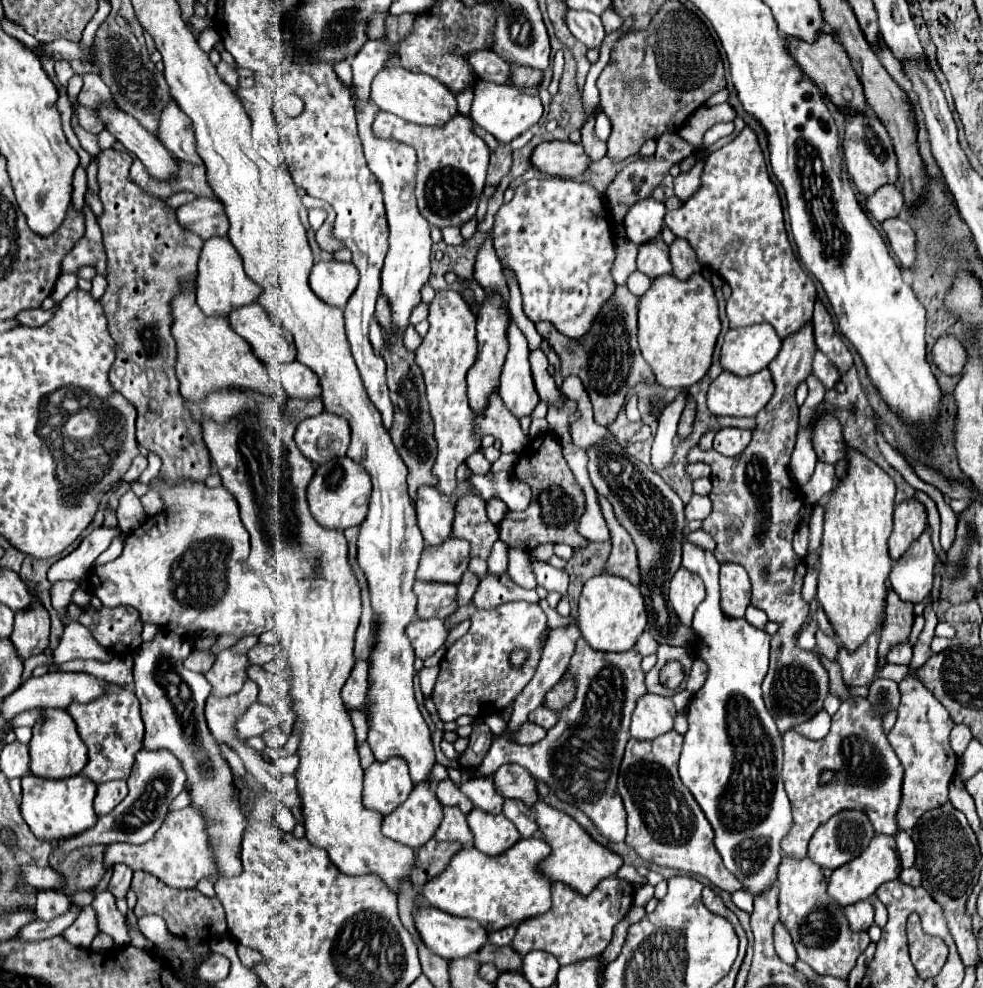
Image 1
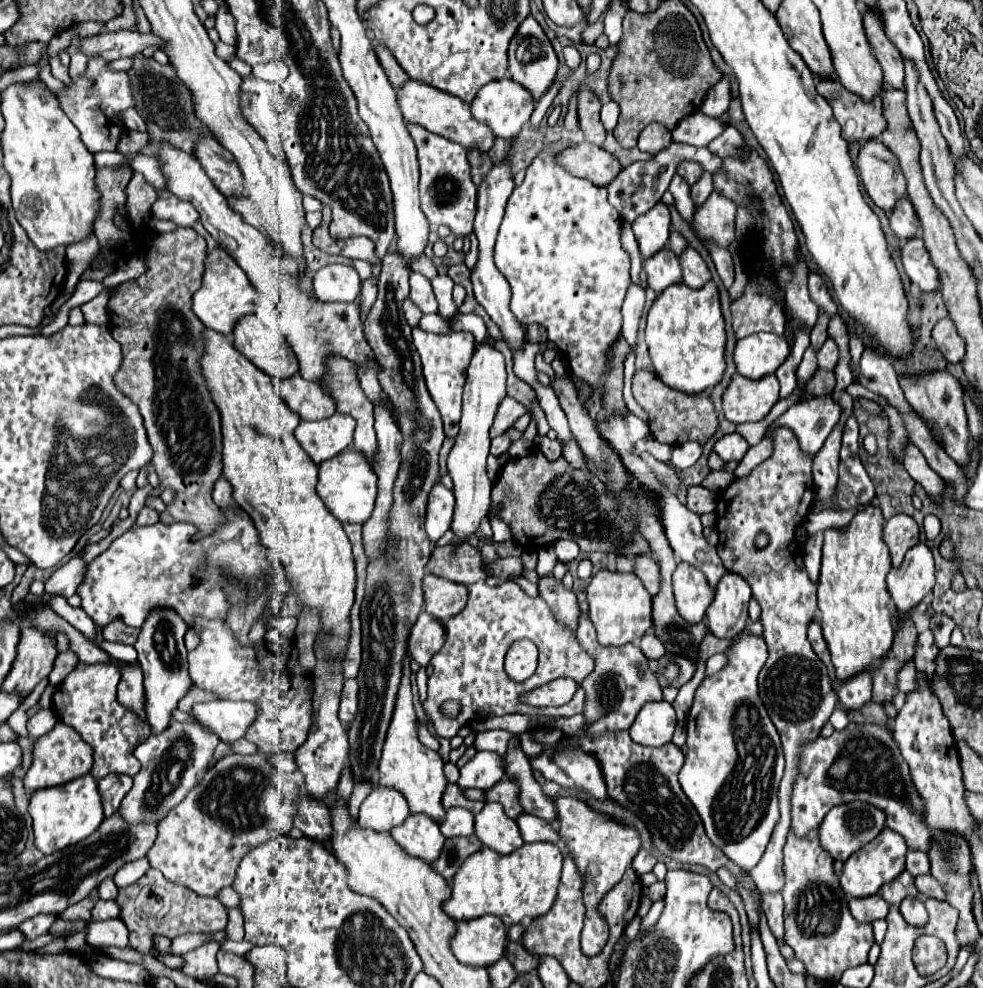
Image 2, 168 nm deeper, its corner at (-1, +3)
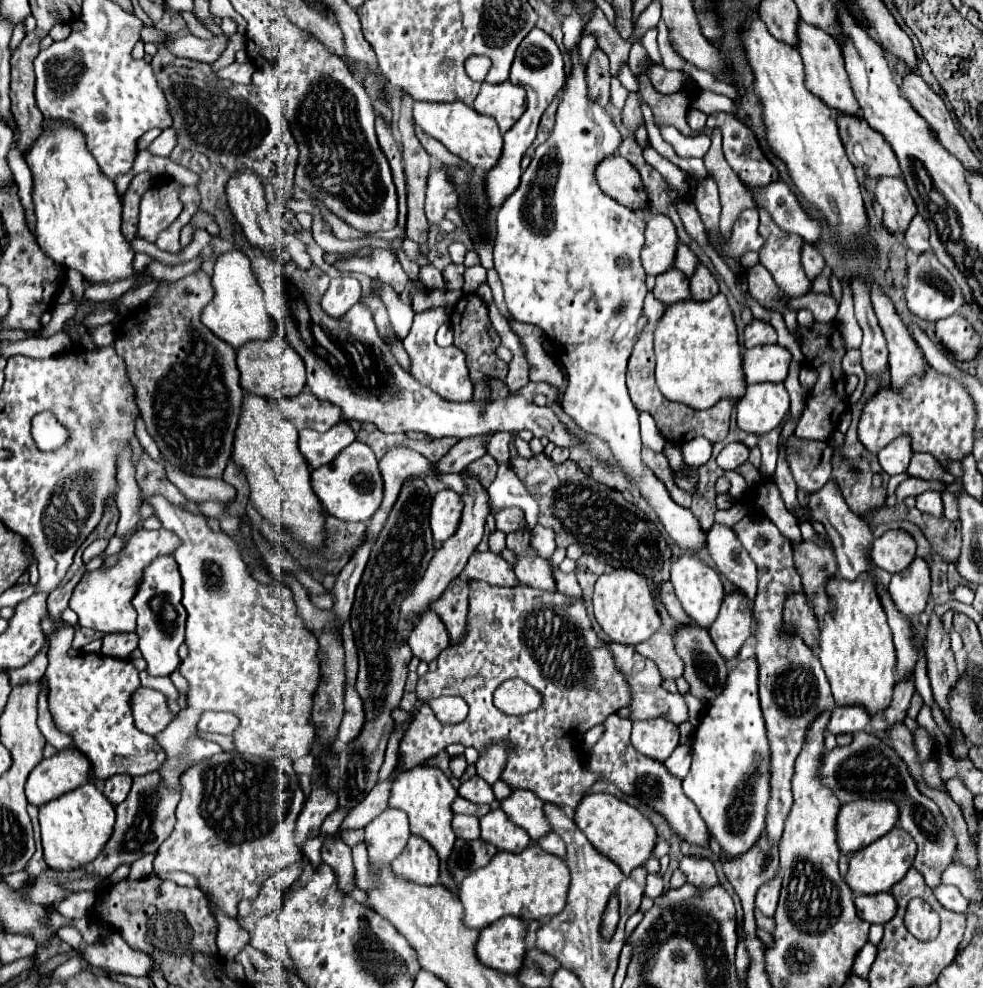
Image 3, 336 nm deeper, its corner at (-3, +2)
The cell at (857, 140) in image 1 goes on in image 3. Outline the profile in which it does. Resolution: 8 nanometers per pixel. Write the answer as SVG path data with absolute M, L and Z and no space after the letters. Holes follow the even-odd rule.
M884 177L876 183L876 201L882 207L882 225L888 233L906 233L916 215L916 203L908 193L904 179Z

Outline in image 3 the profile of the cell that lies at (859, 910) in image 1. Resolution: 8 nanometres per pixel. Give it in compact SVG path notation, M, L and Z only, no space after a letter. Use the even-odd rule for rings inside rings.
M892 893L856 897L858 917L868 923L888 923L896 915L896 907L898 907L898 903Z

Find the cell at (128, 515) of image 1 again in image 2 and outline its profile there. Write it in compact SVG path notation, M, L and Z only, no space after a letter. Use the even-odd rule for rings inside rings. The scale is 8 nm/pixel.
M142 508L140 512L138 512L138 516L136 516L136 524L138 526L146 526L146 524L154 524L154 522L158 522L158 512L156 510L152 510L152 508Z

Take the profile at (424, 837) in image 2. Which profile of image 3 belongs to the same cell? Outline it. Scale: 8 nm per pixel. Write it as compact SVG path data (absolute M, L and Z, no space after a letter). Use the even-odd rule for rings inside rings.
M412 835L404 853L392 863L392 871L398 879L406 879L408 883L418 885L438 885L440 879L440 863L436 851L422 839Z

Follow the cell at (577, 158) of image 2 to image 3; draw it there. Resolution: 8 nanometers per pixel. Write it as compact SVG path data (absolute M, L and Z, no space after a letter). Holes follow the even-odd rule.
M620 155L604 159L596 167L598 185L606 195L628 209L644 209L648 205L648 193L642 185L640 173Z

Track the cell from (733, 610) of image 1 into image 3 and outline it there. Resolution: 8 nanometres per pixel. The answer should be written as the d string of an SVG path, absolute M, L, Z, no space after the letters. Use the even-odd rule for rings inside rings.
M734 591L724 597L720 615L708 627L708 633L726 661L732 661L738 655L744 641L752 635L752 613L742 593Z

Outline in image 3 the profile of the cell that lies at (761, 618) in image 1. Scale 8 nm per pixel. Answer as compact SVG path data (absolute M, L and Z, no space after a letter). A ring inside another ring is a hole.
M714 523L706 541L718 571L752 601L756 597L756 563L744 551L742 543L738 543L734 531L726 525Z

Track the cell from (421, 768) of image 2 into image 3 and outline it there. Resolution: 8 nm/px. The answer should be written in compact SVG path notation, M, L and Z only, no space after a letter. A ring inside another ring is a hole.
M420 765L410 771L400 773L392 785L392 795L390 795L390 807L402 809L410 819L410 831L414 835L422 837L424 841L428 841L432 845L432 849L436 851L436 855L440 859L440 883L454 895L458 895L458 887L456 887L452 875L448 873L446 859L456 841L456 835L452 831L454 813L450 809L456 795L458 795L456 789L450 785L450 781L444 777L444 773L436 767L426 767L426 765Z

